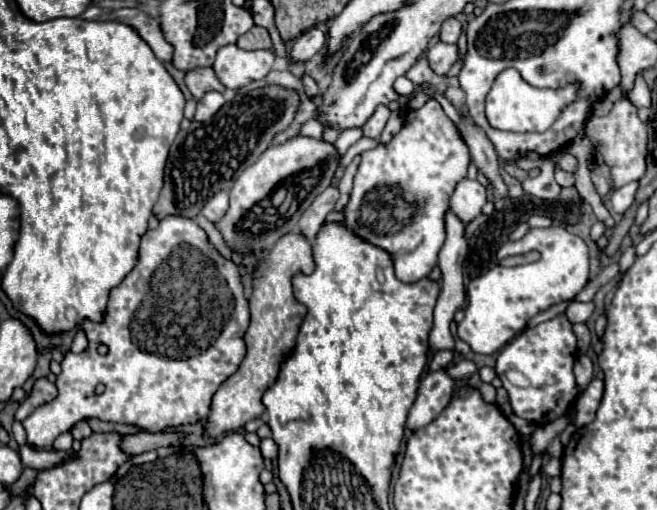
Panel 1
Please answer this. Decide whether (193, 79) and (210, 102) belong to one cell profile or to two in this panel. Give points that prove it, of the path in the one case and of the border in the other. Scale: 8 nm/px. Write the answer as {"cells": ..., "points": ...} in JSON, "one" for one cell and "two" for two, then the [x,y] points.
{"cells":"two","points":[[196,100],[201,99],[201,97],[203,97],[203,95],[205,95],[205,93],[208,93],[209,91],[218,91],[219,93],[227,95]]}

